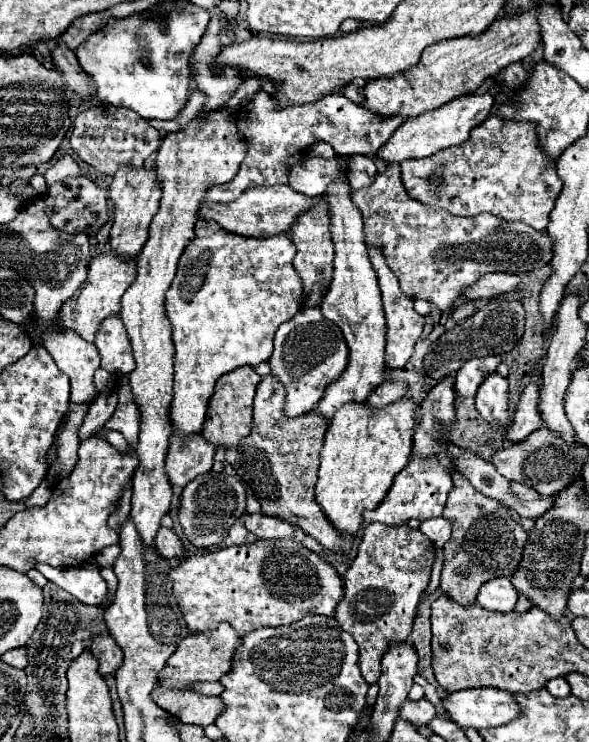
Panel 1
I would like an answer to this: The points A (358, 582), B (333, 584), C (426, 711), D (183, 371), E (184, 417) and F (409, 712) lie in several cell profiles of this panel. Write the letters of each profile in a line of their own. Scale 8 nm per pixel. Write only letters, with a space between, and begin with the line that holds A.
A
B
C F
D E

